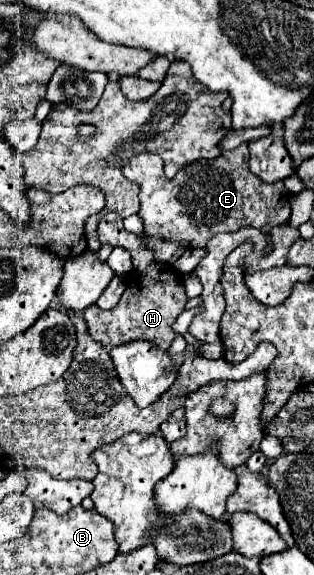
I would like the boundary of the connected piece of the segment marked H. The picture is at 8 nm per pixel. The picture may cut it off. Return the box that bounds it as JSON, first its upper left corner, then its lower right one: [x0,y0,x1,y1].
[85,213,189,351]

